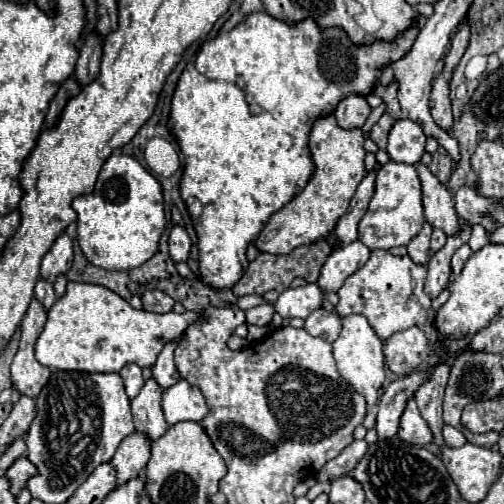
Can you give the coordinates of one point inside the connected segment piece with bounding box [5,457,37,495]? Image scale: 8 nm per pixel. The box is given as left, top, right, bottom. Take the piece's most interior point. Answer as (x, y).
(21, 470)

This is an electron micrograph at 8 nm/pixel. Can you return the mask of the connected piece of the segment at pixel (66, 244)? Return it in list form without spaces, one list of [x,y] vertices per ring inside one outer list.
[[[63,233],[61,237],[57,237],[57,241],[53,243],[53,247],[49,249],[49,253],[45,255],[43,263],[41,263],[41,277],[45,281],[55,283],[57,275],[65,275],[71,267],[71,257],[73,257],[73,243],[71,239]]]

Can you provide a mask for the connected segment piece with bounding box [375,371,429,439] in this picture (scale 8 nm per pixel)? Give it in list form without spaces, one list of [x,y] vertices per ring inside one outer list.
[[[429,371],[427,373],[411,373],[403,379],[393,381],[385,389],[385,393],[379,401],[379,413],[377,413],[377,425],[375,425],[379,439],[389,439],[397,433],[399,419],[401,419],[407,399],[415,395],[419,385],[423,381],[427,381],[427,377],[429,377]]]

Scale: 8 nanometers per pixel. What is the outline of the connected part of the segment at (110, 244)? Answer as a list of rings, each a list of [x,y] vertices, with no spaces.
[[[113,153],[99,171],[97,185],[91,193],[73,201],[77,211],[77,239],[89,263],[109,269],[133,269],[157,253],[165,229],[161,183],[129,155]]]

